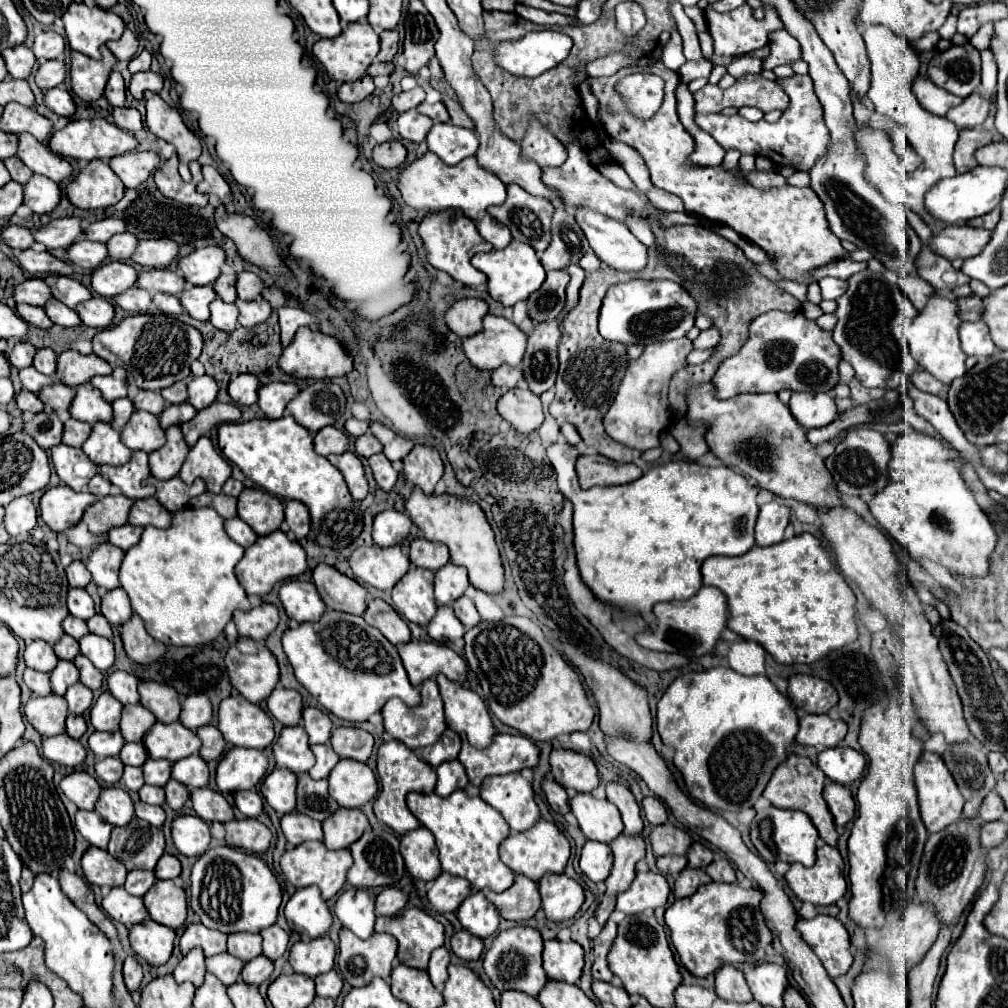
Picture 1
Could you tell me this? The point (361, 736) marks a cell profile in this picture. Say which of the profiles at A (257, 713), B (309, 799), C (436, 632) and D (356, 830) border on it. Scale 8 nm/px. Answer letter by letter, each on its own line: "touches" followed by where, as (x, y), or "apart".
A: apart
B: apart
C: apart
D: apart

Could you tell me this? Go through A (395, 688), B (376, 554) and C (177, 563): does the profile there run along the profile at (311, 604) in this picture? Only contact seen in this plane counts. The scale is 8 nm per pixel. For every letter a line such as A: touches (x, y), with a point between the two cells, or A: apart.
A: touches (314, 621)
B: apart
C: apart

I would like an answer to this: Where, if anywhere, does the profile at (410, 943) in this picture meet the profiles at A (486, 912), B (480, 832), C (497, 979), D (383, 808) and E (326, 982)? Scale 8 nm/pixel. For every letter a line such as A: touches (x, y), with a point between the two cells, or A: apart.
A: apart
B: apart
C: apart
D: apart
E: apart

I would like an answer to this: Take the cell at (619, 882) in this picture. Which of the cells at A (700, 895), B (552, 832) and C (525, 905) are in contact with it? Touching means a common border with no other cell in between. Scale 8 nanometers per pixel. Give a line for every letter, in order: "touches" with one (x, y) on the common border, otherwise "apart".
A: apart
B: apart
C: apart

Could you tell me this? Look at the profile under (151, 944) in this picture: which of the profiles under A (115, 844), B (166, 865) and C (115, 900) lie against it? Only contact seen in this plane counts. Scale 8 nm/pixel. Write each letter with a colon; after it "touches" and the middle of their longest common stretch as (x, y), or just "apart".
A: apart
B: apart
C: touches (138, 922)

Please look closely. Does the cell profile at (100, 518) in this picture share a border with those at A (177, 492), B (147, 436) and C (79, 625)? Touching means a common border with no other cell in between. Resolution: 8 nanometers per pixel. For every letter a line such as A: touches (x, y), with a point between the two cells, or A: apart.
A: apart
B: apart
C: apart

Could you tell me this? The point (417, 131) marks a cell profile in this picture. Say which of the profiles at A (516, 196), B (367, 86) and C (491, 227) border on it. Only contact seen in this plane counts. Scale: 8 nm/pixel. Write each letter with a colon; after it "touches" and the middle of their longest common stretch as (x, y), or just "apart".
A: apart
B: apart
C: apart

